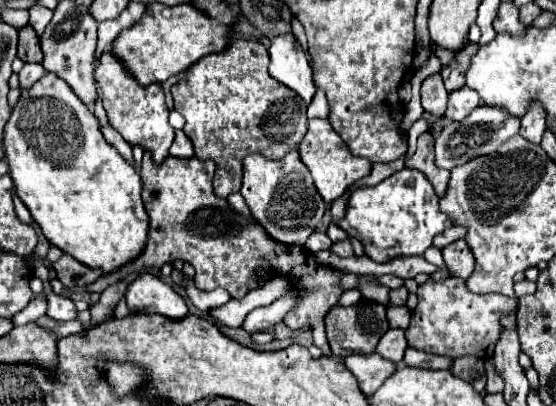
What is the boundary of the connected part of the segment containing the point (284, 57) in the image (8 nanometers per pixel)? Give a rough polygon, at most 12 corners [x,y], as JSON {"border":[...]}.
{"border":[[294,35],[270,43],[270,75],[306,103],[312,67]]}

